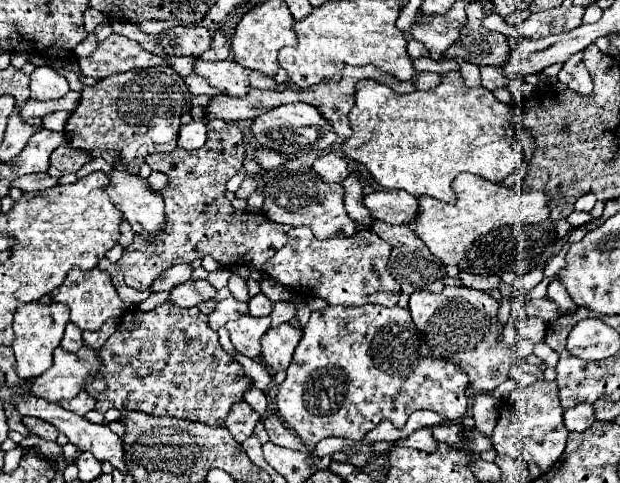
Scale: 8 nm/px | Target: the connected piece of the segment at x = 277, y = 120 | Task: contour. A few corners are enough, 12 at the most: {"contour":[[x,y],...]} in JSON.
{"contour":[[307,103],[279,105],[253,119],[261,147],[287,159],[321,153],[337,139]]}

